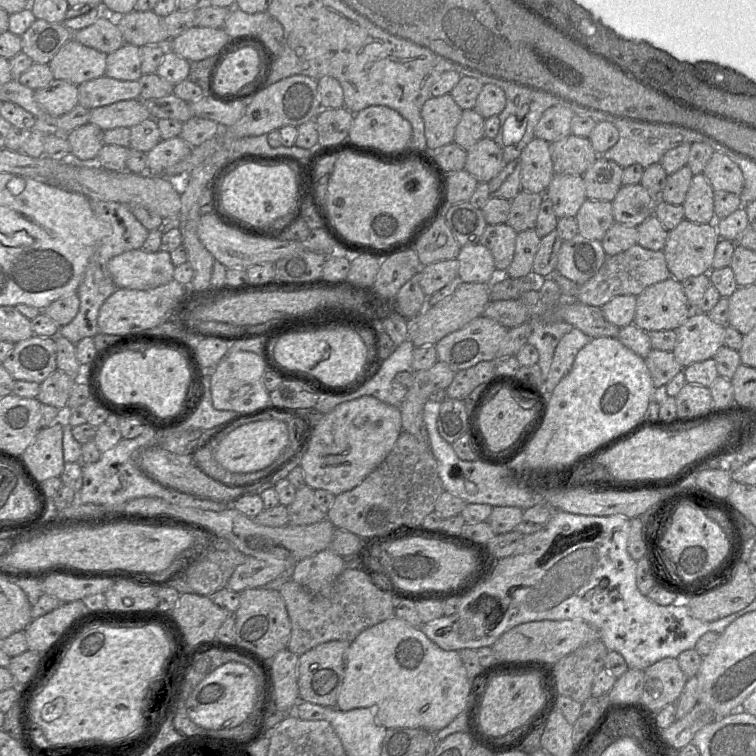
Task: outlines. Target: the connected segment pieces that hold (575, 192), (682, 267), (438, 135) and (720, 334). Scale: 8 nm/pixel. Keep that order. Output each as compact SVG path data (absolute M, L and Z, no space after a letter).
M554 174L543 195L552 201L554 213L558 218L575 217L587 199L581 175Z
M683 219L668 231L663 249L671 276L683 282L689 277L709 274L720 239L715 222L697 224Z
M450 94L430 97L421 110L427 149L431 152L454 142L462 109Z
M692 311L676 330L676 344L672 351L682 368L713 358L724 345L725 326L712 321L707 313Z

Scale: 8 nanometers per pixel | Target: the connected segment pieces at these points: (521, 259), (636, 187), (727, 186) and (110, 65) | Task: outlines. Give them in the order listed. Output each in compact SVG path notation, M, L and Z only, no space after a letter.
M535 228L517 233L514 257L506 270L507 276L519 278L533 271L534 258L540 241L541 237Z
M640 183L623 185L612 200L614 221L638 227L649 216L655 214L658 198Z
M714 152L703 174L714 191L727 191L741 195L745 179L741 168L728 156Z
M126 43L108 54L106 75L119 80L139 81L142 77L141 48Z

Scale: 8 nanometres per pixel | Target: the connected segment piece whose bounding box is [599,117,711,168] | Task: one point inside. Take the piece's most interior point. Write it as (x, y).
(645, 143)

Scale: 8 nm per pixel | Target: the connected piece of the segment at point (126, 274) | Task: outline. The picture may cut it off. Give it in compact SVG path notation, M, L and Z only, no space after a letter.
M133 249L108 262L108 271L117 288L153 289L174 279L175 266L167 251Z

